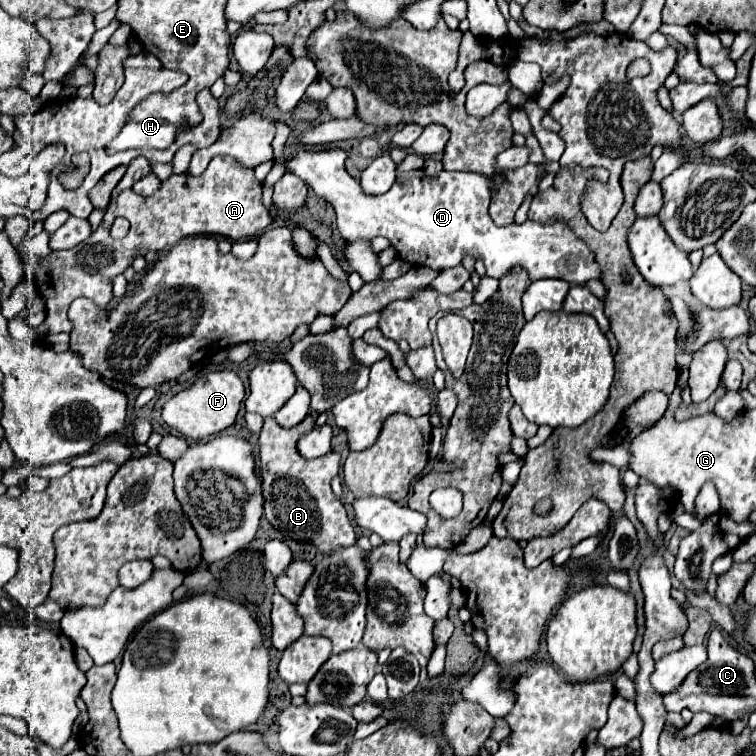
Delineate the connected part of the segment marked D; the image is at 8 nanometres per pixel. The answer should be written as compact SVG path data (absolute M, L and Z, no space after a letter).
M340 149L300 151L284 165L286 171L298 175L318 197L334 207L338 231L350 243L370 241L382 235L402 261L434 271L462 265L462 257L470 255L482 259L488 277L494 279L500 279L518 265L528 271L532 281L556 277L576 285L600 277L600 267L594 263L592 251L562 223L540 225L528 219L522 225L494 225L488 215L488 205L492 193L506 183L502 175L486 177L470 171L442 171L438 177L428 177L424 169L418 169L398 175L392 189L376 197L366 195L360 183L346 173L344 155Z

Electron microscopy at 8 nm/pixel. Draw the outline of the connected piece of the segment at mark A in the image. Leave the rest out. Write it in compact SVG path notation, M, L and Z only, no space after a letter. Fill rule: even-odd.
M222 155L214 157L198 177L188 173L172 175L152 197L140 197L132 189L122 191L106 211L100 227L90 235L90 245L82 249L52 251L42 259L42 263L34 265L34 281L40 287L40 295L46 299L44 325L48 327L48 335L72 331L66 311L76 297L88 297L100 309L108 309L114 299L114 277L124 273L136 257L146 255L148 251L166 251L190 235L214 235L230 241L246 241L256 233L262 233L272 223L272 217L260 197L262 185L254 179L254 173ZM116 217L126 217L132 225L130 233L120 241L110 239L110 227Z

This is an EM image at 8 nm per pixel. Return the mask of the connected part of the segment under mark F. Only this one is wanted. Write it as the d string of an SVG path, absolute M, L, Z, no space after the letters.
M230 369L208 371L206 375L200 375L192 387L176 393L164 405L162 419L170 427L178 429L184 437L202 441L202 439L208 439L210 435L218 435L220 431L228 429L236 421L236 415L244 397L246 397L246 387L234 371Z

